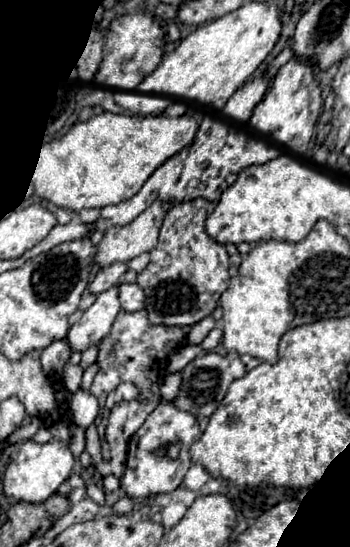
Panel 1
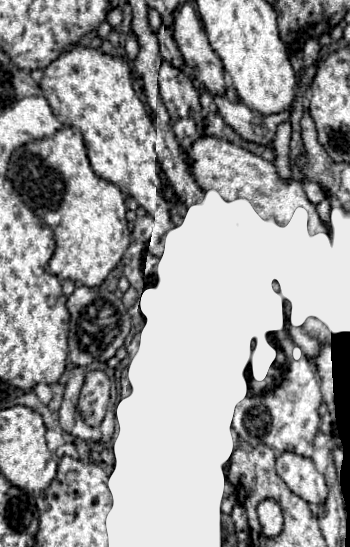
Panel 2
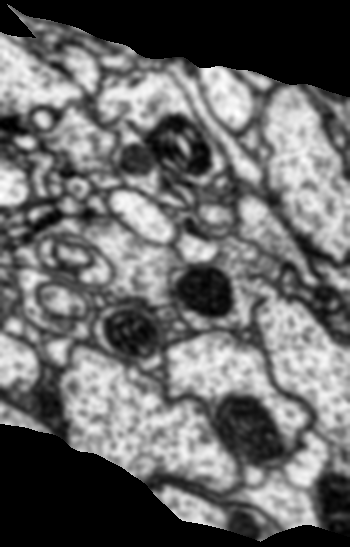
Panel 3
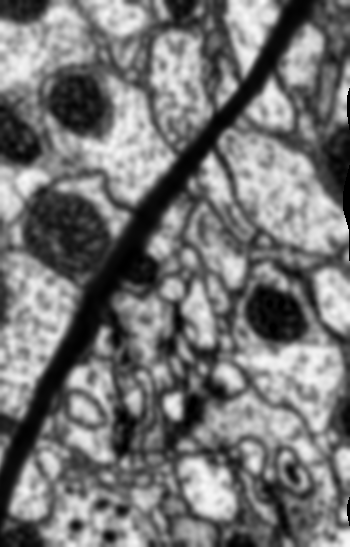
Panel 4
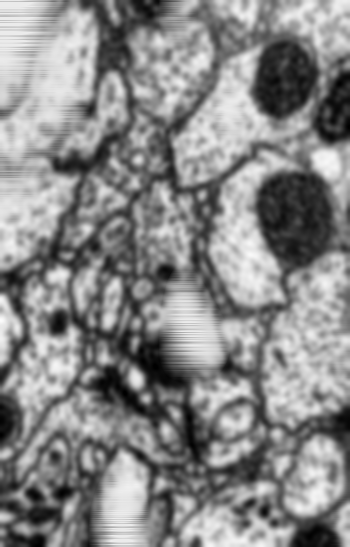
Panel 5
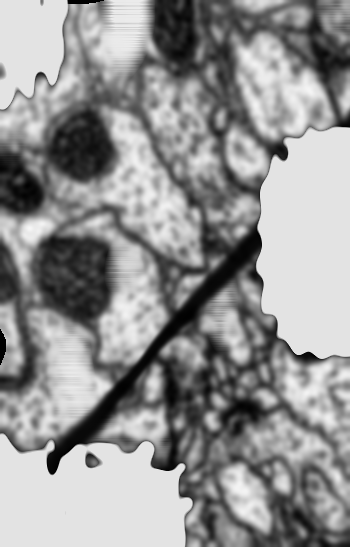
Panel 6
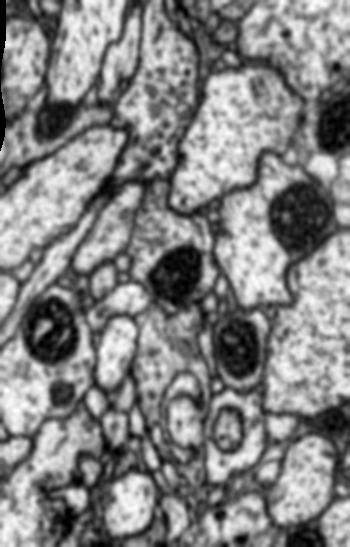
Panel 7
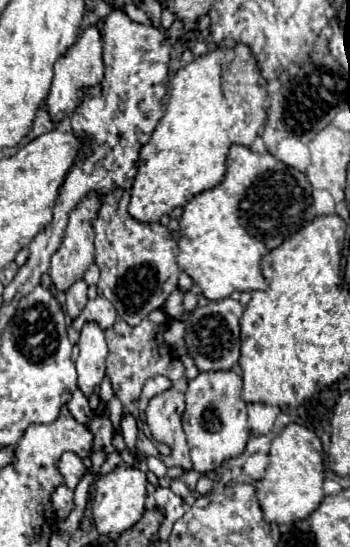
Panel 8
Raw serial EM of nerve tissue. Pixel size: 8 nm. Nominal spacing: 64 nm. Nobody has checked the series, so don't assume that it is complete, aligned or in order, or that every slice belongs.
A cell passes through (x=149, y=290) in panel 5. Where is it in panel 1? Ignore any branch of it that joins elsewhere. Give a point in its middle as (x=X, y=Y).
(x=132, y=300)

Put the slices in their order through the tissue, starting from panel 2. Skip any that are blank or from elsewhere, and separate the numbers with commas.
2, 3, 7, 8, 1, 4, 6, 5

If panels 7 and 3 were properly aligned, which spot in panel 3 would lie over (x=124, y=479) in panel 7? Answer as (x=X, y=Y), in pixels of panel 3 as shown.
(x=28, y=182)

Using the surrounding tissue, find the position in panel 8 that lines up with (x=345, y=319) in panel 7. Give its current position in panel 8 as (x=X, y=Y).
(x=321, y=299)

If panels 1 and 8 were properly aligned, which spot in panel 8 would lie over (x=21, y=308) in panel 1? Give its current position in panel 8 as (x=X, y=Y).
(x=27, y=375)

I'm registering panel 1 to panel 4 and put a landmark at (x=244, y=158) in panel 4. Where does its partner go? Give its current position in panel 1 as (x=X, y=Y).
(x=147, y=149)

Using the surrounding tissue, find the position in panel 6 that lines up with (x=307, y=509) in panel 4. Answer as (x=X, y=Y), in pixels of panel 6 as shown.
(x=342, y=542)

